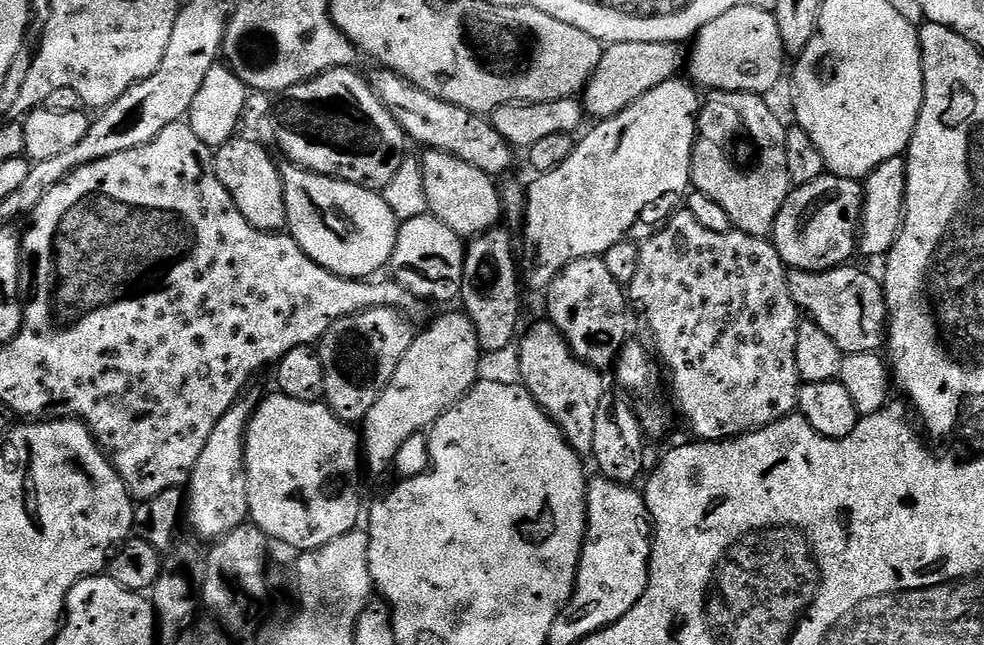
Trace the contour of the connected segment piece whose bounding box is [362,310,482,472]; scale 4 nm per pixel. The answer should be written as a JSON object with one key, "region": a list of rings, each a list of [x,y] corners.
{"region":[[[463,311],[448,312],[438,317],[421,336],[419,333],[402,362],[398,362],[394,378],[362,421],[362,456],[367,471],[368,468],[372,472],[386,471],[415,432],[431,429],[445,410],[455,406],[478,382],[480,359],[476,331]]]}

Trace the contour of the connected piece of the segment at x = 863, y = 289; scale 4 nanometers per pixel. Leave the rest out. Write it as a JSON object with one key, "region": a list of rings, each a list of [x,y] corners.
{"region":[[[854,264],[820,272],[791,269],[788,272],[788,289],[796,306],[811,315],[811,321],[839,346],[841,353],[877,353],[883,349],[887,341],[888,307],[885,304],[884,287],[877,277],[875,279],[870,273],[854,267]]]}

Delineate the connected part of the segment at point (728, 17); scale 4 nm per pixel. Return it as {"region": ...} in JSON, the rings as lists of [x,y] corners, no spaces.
{"region":[[[742,2],[714,18],[714,22],[696,33],[692,46],[686,72],[701,89],[768,94],[784,72],[786,53],[776,17],[766,10],[758,10],[750,2]]]}

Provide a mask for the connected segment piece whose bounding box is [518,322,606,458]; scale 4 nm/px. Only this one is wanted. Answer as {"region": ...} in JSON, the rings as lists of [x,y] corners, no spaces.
{"region":[[[543,322],[544,324],[536,324],[528,333],[521,335],[518,340],[518,348],[520,344],[520,376],[518,376],[519,383],[523,384],[525,390],[534,397],[538,402],[538,406],[541,408],[544,413],[546,413],[553,422],[558,426],[558,430],[566,438],[566,442],[569,446],[572,447],[577,454],[582,458],[588,458],[592,455],[592,443],[594,442],[594,418],[598,412],[598,406],[600,405],[601,400],[604,399],[606,395],[606,389],[604,389],[604,380],[602,377],[601,369],[591,368],[586,362],[582,362],[578,357],[572,355],[570,346],[564,341],[564,335],[560,333],[556,327],[553,326],[550,322]]]}

